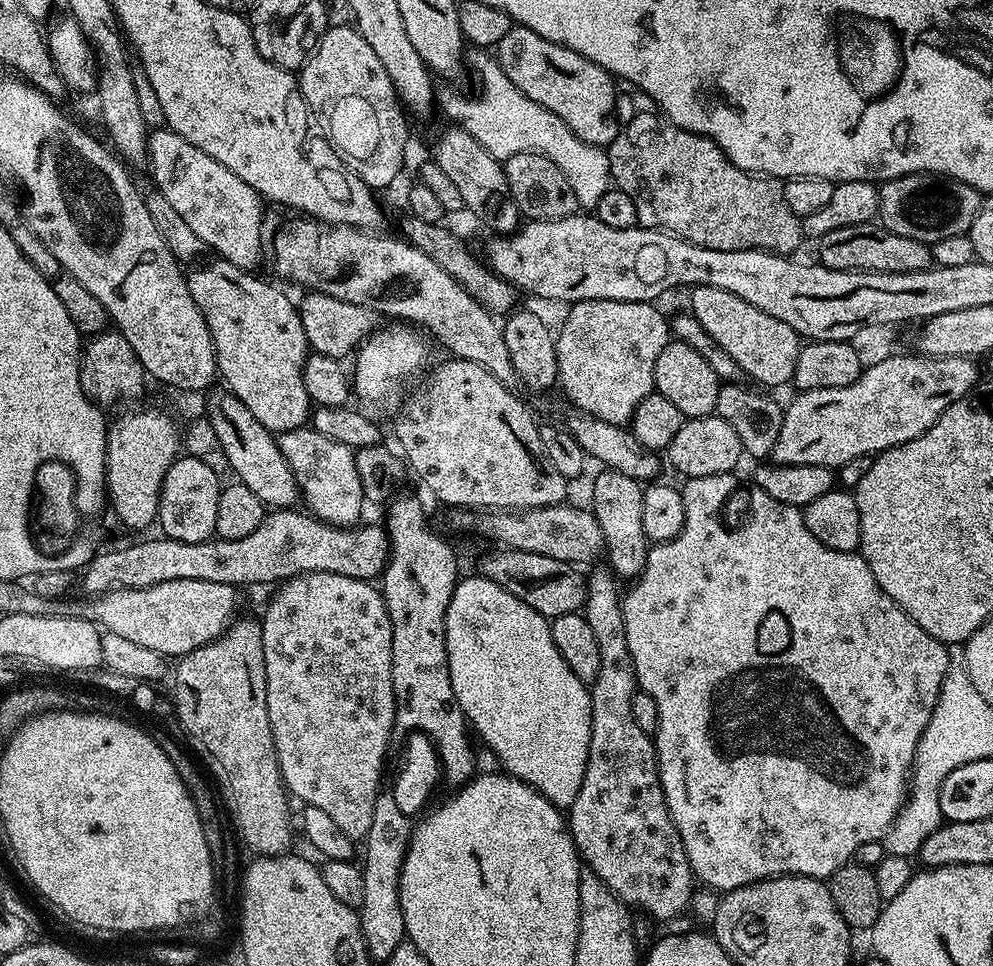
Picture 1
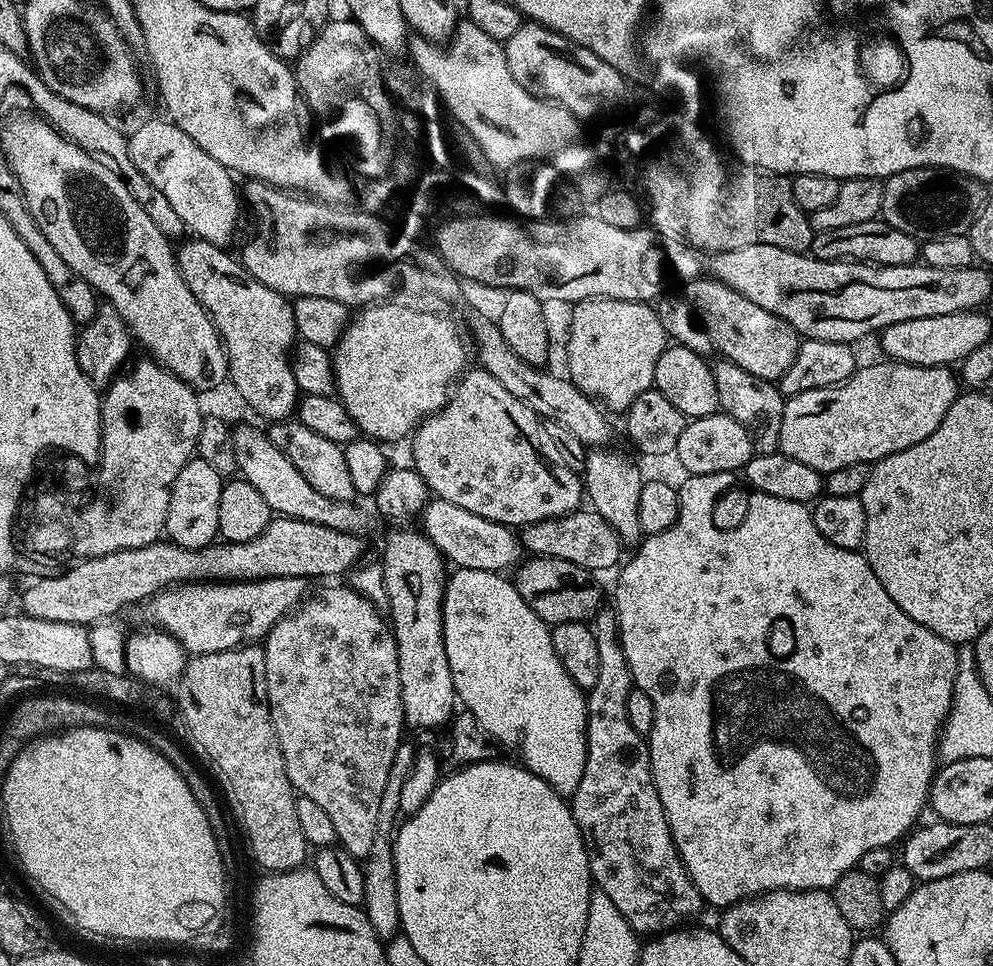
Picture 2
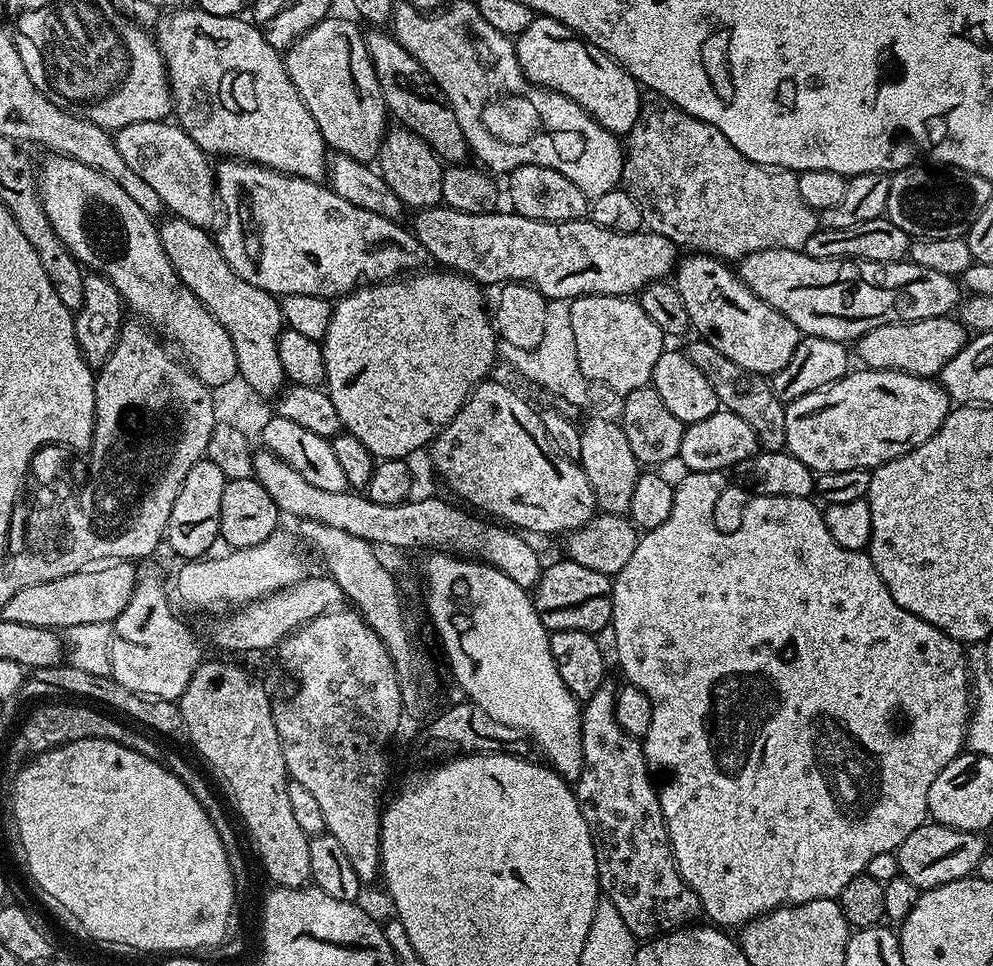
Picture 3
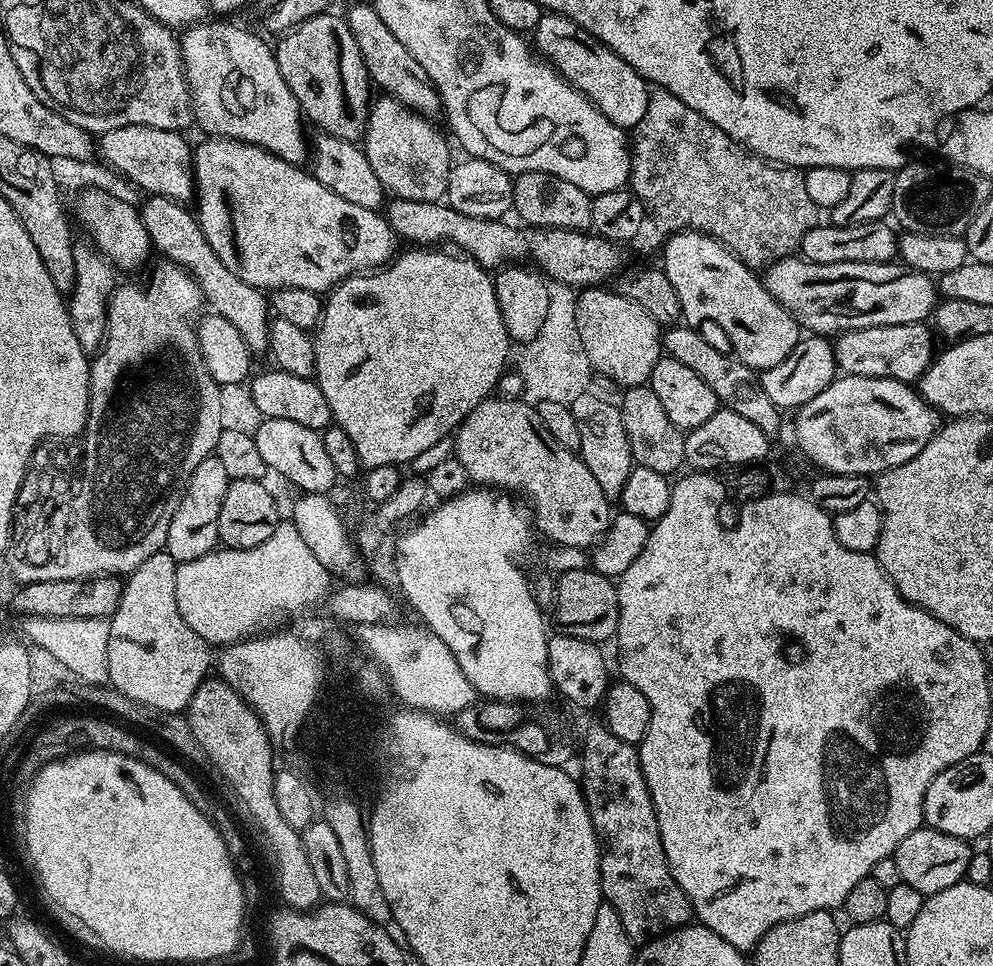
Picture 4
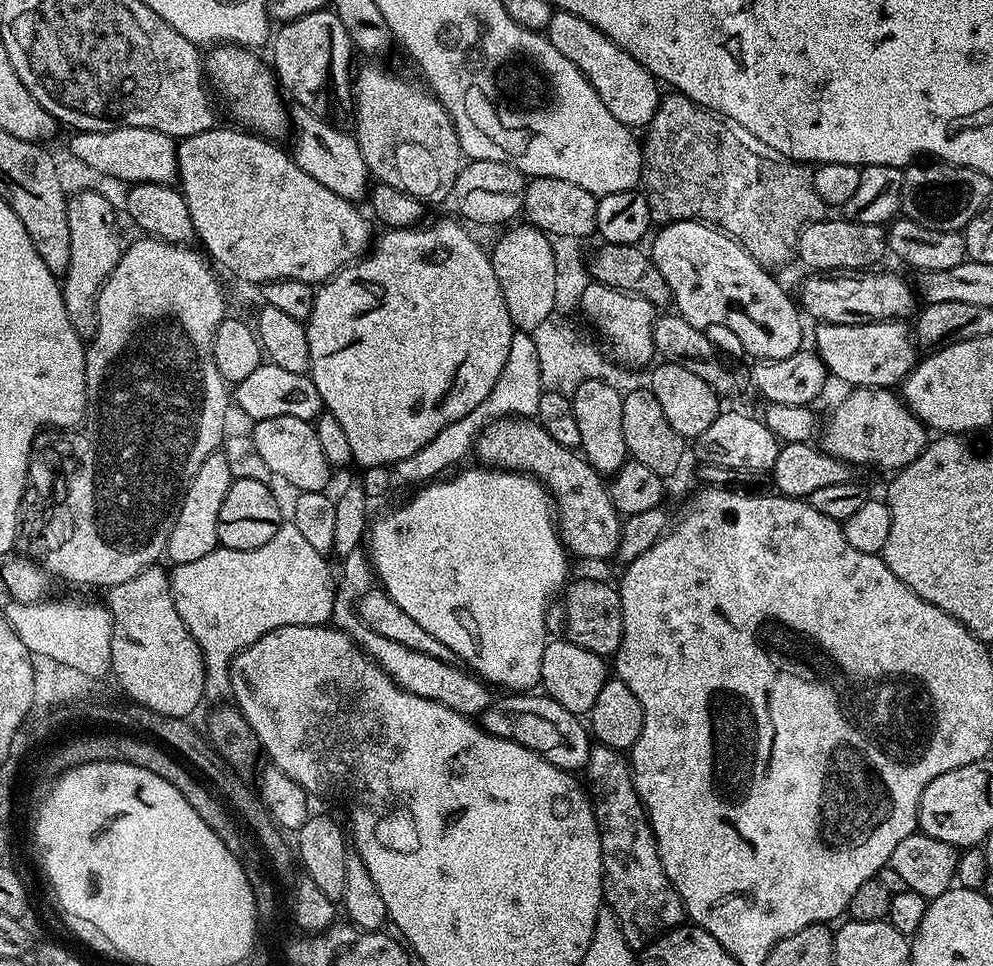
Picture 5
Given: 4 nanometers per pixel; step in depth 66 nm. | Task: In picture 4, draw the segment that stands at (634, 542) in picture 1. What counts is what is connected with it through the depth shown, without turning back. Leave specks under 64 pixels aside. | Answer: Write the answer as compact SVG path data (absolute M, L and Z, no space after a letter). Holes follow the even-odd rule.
M589 390L578 394L571 404L574 422L578 422L580 435L580 461L594 474L598 486L609 498L619 497L620 491L626 486L626 478L630 478L634 461L630 454L630 442L626 442L626 426L622 426L622 414L615 403L595 396L595 391Z

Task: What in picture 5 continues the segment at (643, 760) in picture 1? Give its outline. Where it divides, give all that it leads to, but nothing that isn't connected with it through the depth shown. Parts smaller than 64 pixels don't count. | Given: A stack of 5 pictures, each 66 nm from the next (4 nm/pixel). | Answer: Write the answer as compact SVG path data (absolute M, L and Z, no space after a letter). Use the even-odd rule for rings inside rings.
M596 744L588 755L586 775L586 788L591 793L592 812L596 815L602 846L603 903L612 908L620 920L620 928L629 938L644 935L652 938L671 928L679 928L686 920L684 904L670 878L666 878L666 870L662 870L656 839L634 790L632 769L625 753L618 748Z

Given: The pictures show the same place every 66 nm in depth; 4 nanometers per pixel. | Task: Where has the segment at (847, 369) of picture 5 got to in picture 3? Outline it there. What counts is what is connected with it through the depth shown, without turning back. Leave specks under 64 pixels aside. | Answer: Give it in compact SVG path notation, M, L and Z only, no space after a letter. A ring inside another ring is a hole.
M951 315L938 318L922 318L914 322L898 322L874 326L855 341L854 347L860 355L860 364L874 370L894 370L911 376L939 377L940 371L962 350L970 339L970 333Z

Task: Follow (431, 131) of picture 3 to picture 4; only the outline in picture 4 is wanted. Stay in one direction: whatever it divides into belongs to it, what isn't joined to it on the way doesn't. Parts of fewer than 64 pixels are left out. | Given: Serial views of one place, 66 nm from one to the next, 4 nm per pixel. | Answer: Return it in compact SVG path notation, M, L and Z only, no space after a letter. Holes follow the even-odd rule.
M371 2L364 4L352 4L346 11L348 29L354 34L354 42L358 42L358 50L362 54L362 62L368 71L368 79L373 85L380 87L379 91L385 96L393 96L398 102L402 102L410 111L419 116L429 118L439 117L442 112L440 95L438 90L430 82L426 70L410 58L410 50L390 34L386 22L378 18L378 10Z

